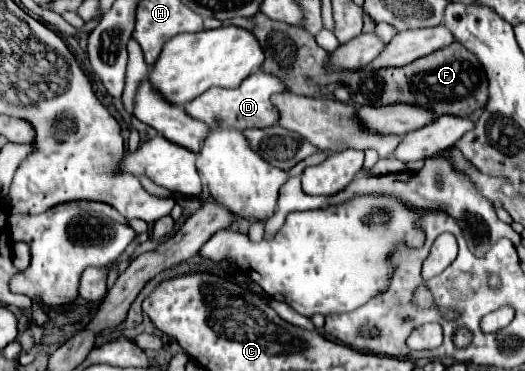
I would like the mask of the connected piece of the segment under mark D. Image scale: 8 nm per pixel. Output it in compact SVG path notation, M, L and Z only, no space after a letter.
M262 70L248 76L238 88L208 88L198 98L190 100L184 110L188 110L188 116L196 116L196 120L204 120L206 124L220 124L230 126L236 130L246 128L266 128L278 122L278 110L272 106L270 96L276 92L284 92L286 86L272 74L266 74Z

